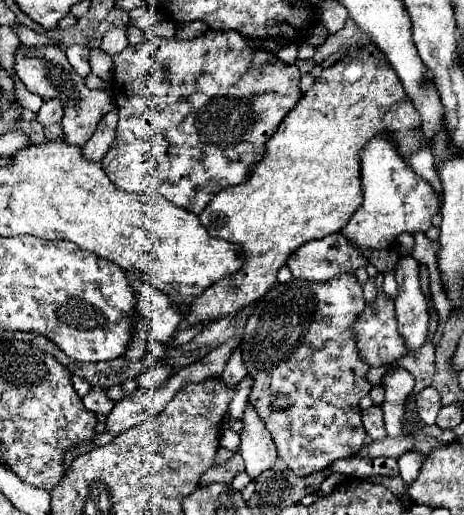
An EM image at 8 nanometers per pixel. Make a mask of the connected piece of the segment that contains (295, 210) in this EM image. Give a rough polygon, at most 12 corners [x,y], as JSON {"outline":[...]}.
{"outline":[[374,45],[314,81],[200,213],[242,267],[180,327],[258,301],[362,203],[360,147],[420,115]]}

